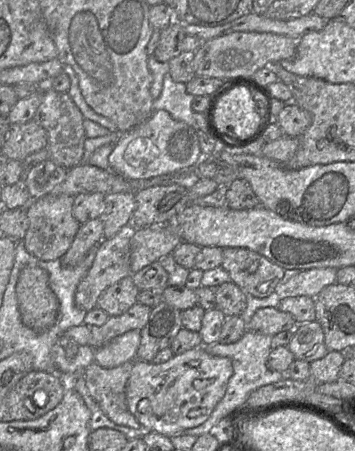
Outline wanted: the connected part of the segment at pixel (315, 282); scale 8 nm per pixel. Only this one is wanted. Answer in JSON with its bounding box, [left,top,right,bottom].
[280,267,337,301]

